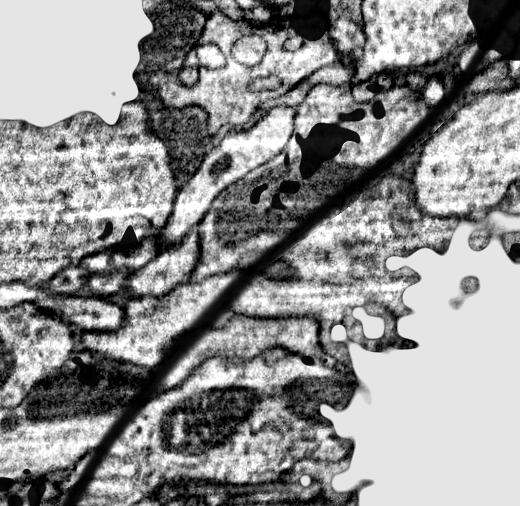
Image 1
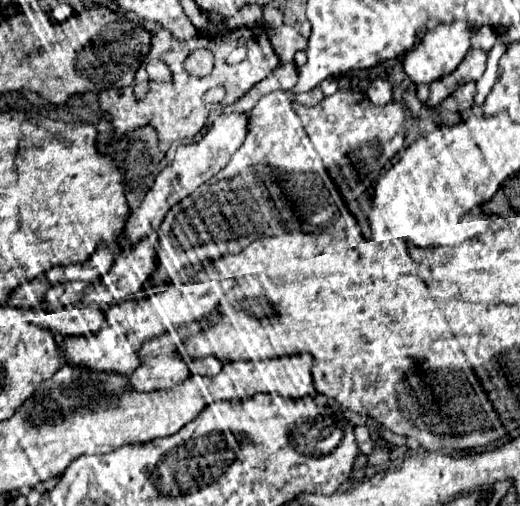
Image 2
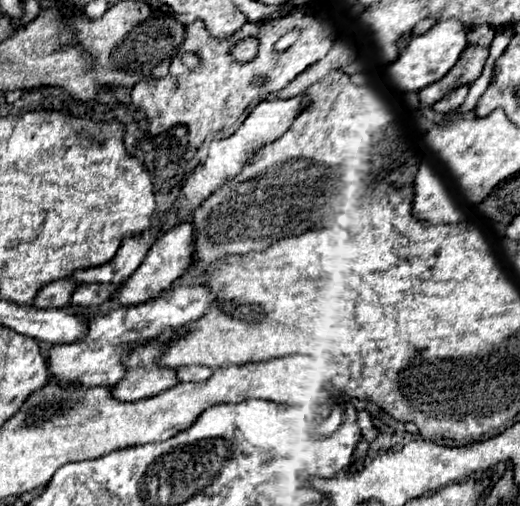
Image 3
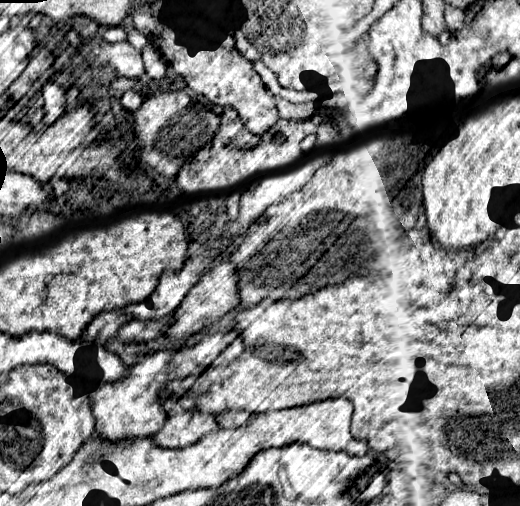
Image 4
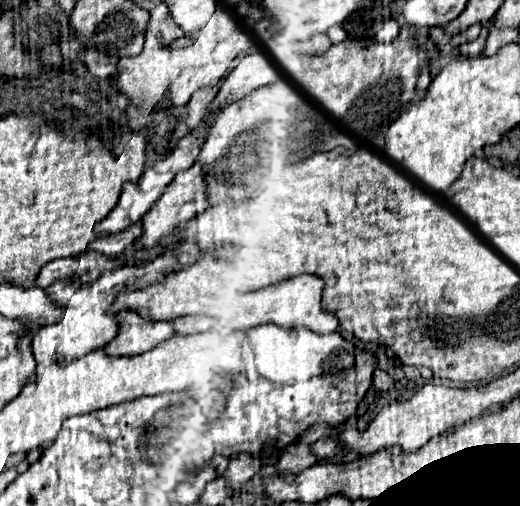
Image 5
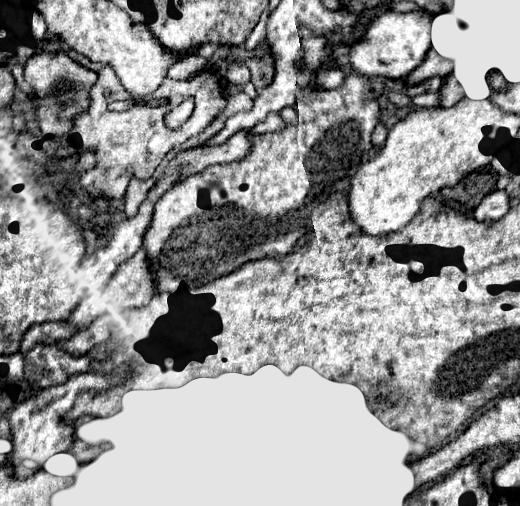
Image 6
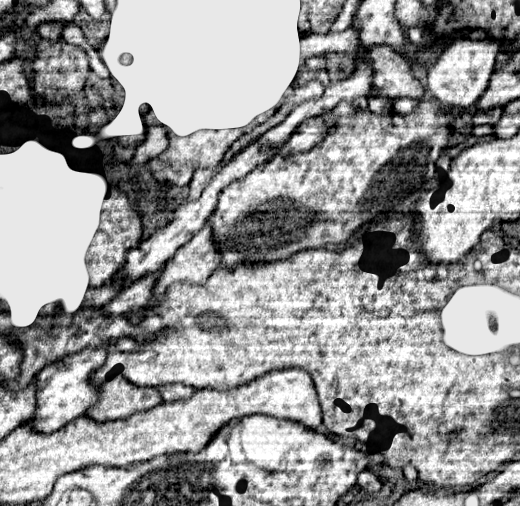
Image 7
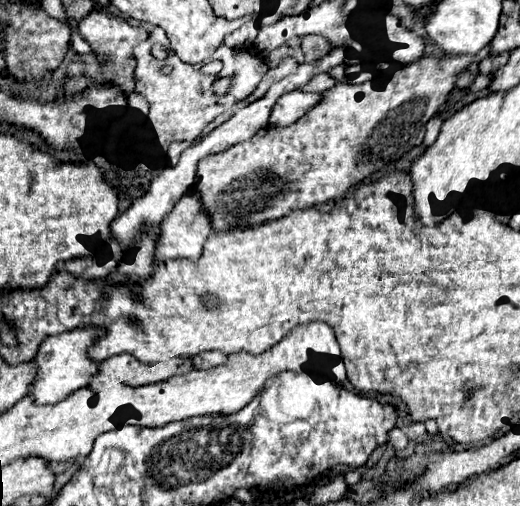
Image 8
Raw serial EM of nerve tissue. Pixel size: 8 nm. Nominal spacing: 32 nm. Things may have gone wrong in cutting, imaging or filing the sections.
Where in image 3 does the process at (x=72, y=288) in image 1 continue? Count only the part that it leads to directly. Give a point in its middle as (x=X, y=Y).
(x=56, y=294)

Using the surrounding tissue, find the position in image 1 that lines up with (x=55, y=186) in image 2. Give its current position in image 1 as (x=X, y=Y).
(x=103, y=167)

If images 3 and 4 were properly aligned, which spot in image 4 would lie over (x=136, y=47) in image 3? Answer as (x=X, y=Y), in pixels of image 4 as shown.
(x=175, y=135)

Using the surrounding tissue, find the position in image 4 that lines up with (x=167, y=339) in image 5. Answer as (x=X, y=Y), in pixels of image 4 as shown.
(x=208, y=432)

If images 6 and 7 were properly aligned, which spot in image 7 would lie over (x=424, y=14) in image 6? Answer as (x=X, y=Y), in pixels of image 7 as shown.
(x=489, y=44)

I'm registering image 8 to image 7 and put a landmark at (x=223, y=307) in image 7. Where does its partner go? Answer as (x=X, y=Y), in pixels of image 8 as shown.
(x=222, y=285)

